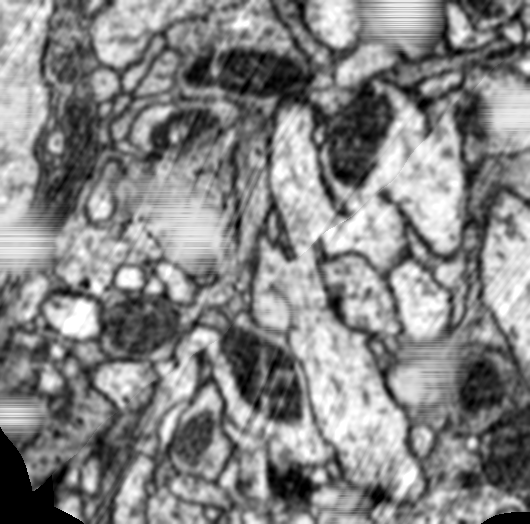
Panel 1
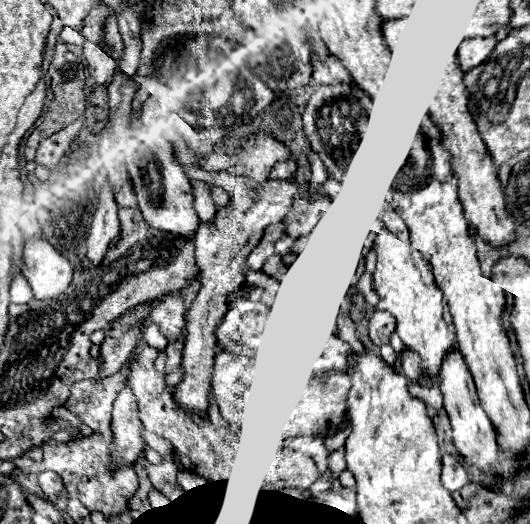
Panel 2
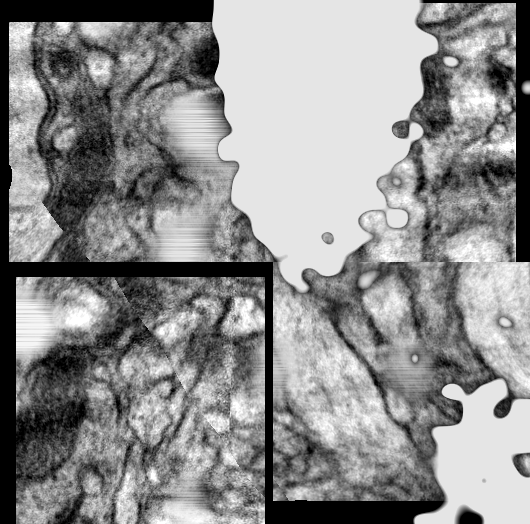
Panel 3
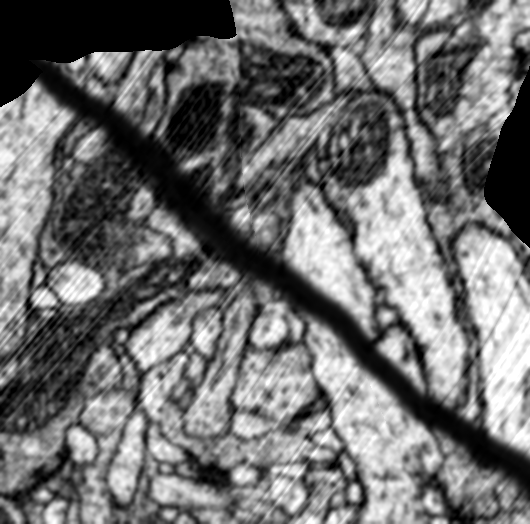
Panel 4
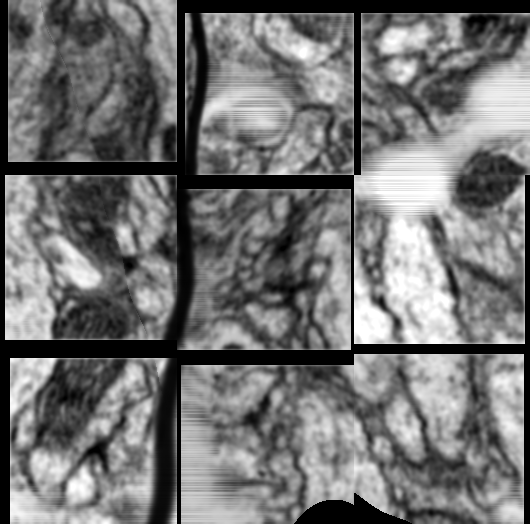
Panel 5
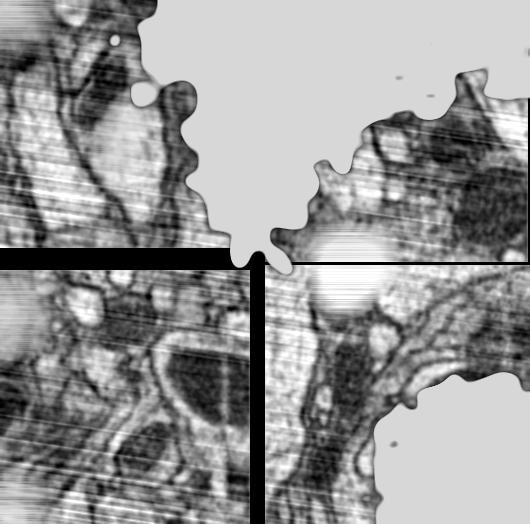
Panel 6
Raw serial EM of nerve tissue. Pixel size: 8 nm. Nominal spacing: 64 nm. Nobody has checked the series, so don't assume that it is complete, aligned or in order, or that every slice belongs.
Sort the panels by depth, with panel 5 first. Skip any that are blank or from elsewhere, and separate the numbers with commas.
5, 2, 4, 3, 1, 6

